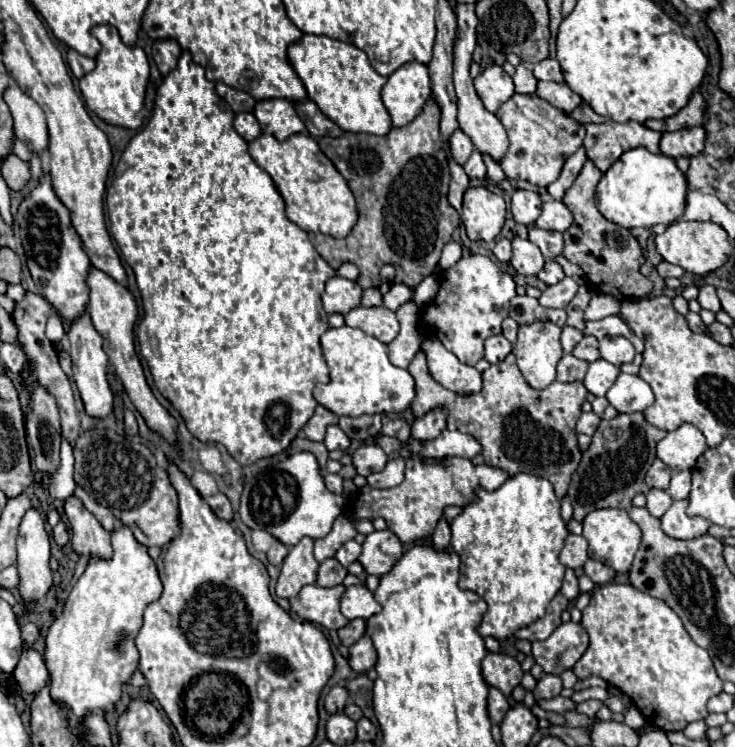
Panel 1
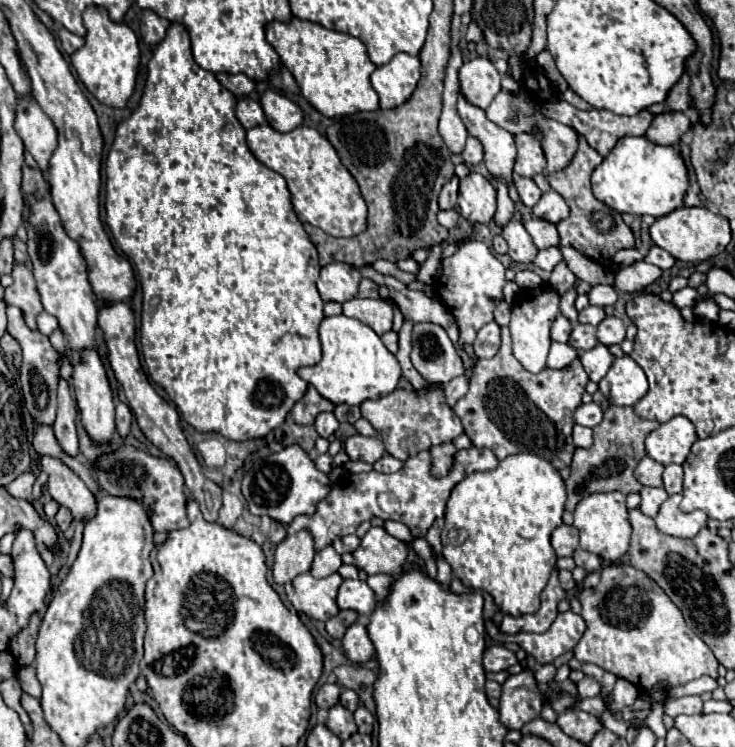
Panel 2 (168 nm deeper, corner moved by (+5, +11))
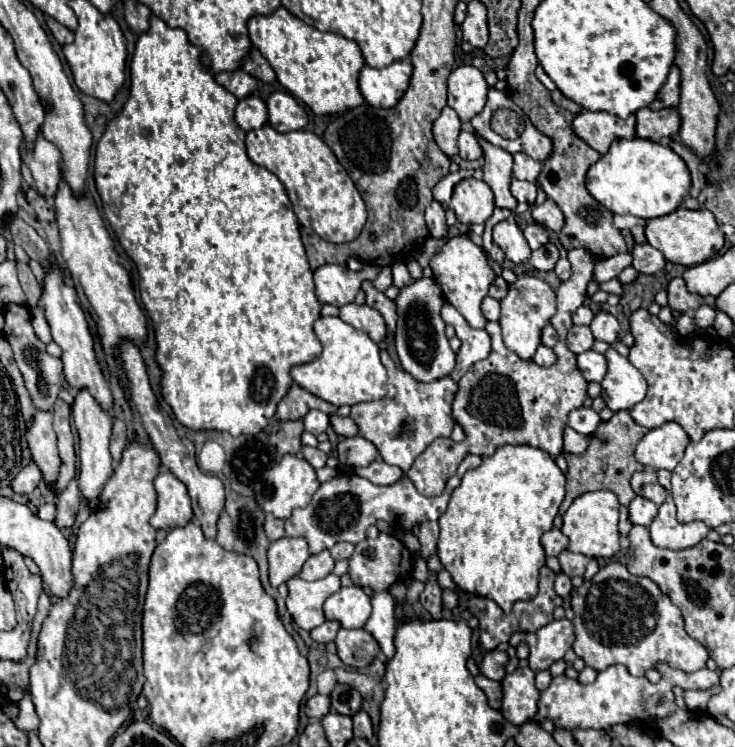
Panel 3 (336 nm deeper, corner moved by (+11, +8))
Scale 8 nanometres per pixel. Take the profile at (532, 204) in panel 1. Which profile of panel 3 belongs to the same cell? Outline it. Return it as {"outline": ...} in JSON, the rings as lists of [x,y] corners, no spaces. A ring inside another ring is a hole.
{"outline":[[[514,178],[510,184],[510,190],[518,202],[526,202],[528,206],[532,206],[536,200],[536,184],[532,184],[532,182],[522,182],[522,180]]]}

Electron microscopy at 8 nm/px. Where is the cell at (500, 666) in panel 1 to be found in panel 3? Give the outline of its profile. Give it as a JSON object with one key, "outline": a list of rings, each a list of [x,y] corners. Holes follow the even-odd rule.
{"outline":[[[490,650],[490,652],[486,652],[486,656],[482,660],[480,672],[490,680],[500,682],[504,678],[504,674],[506,674],[506,664],[508,664],[508,654],[506,652]]]}

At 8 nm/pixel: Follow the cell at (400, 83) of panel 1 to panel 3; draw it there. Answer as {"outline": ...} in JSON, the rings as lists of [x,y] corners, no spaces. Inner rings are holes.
{"outline":[[[400,60],[386,68],[364,66],[358,74],[358,88],[370,106],[392,108],[406,92],[410,76],[412,76],[410,60]]]}

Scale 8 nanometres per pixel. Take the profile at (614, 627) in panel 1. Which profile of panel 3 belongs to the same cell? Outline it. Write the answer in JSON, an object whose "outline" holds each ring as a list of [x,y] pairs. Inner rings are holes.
{"outline":[[[620,562],[602,566],[592,580],[572,590],[572,610],[576,614],[572,620],[576,630],[574,652],[598,672],[612,664],[624,664],[632,676],[644,676],[660,660],[684,672],[706,666],[708,652],[686,634],[682,612],[650,578],[630,574]]]}

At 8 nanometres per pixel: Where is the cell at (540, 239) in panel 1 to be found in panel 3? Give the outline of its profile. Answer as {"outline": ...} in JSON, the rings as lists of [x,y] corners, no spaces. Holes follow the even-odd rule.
{"outline":[[[540,224],[526,226],[524,236],[526,236],[532,250],[536,250],[536,248],[540,248],[540,246],[544,246],[548,242],[548,230],[544,226],[540,226]]]}

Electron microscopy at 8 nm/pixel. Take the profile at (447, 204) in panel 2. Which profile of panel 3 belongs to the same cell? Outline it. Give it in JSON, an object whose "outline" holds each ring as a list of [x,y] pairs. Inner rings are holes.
{"outline":[[[436,200],[426,208],[426,226],[428,226],[432,238],[446,238],[448,236],[446,214],[444,214],[444,208]]]}

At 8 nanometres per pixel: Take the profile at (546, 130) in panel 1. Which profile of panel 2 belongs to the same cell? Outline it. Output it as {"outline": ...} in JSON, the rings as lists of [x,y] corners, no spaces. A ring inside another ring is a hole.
{"outline":[[[538,131],[530,133],[518,133],[516,137],[516,161],[514,161],[514,173],[522,177],[534,177],[536,173],[542,173],[546,167],[546,157],[542,149],[542,137]]]}

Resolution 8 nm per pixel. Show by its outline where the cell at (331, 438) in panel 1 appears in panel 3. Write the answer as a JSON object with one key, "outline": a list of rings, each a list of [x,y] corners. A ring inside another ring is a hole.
{"outline":[[[310,410],[306,416],[304,416],[304,430],[318,436],[320,432],[326,432],[326,428],[330,426],[330,420],[328,420],[328,414],[320,412],[320,410]]]}

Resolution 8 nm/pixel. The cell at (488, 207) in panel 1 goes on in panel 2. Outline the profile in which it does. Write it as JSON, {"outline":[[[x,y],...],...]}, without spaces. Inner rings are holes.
{"outline":[[[470,173],[468,177],[464,177],[460,181],[458,207],[460,207],[460,215],[466,221],[470,221],[474,225],[490,223],[496,213],[494,185],[480,173]]]}

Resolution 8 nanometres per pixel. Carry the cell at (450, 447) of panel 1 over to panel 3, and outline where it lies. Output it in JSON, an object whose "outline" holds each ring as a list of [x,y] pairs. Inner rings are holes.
{"outline":[[[386,350],[380,352],[380,358],[388,370],[388,392],[378,402],[354,404],[350,418],[356,424],[360,422],[360,436],[378,448],[386,464],[412,464],[414,458],[420,456],[436,438],[452,434],[452,402],[458,392],[458,382],[454,382],[450,376],[434,382],[418,382],[402,368],[396,368]]]}

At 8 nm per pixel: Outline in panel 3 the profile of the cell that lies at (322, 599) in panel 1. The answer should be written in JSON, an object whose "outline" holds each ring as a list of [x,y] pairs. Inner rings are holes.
{"outline":[[[328,574],[326,578],[306,582],[300,576],[294,576],[286,582],[288,595],[286,608],[294,622],[304,628],[312,630],[324,622],[322,606],[328,596],[340,590],[340,578],[336,574]]]}

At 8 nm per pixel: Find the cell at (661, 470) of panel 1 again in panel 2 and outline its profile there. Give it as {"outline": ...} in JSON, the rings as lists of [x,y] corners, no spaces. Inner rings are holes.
{"outline":[[[648,455],[640,461],[640,465],[636,467],[634,475],[636,479],[642,483],[642,485],[650,485],[650,487],[662,487],[662,471],[664,471],[664,465],[650,459]]]}

